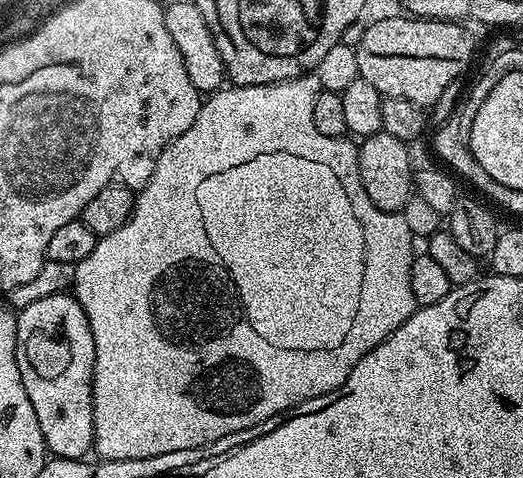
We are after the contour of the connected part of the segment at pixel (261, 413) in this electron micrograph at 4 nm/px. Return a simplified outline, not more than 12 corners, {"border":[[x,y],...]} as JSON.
{"border":[[224,86],[75,264],[94,454],[206,447],[415,312],[413,236]]}

